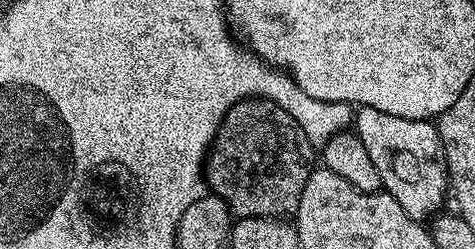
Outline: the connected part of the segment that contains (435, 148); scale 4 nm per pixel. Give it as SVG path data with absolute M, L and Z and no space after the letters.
M360 106L353 115L353 130L361 145L365 145L373 165L377 165L377 173L383 182L382 190L395 198L410 219L424 220L427 211L435 213L442 208L439 206L443 198L449 195L449 180L447 164L443 161L443 143L434 122L393 117L393 113Z

